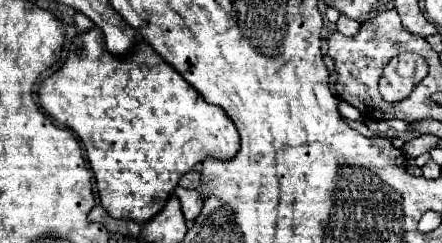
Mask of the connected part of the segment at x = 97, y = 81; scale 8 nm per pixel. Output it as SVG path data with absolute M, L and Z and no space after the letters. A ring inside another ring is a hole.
M99 27L73 37L61 69L39 85L39 103L57 123L75 131L85 145L95 173L99 201L115 219L133 219L137 223L149 221L163 209L183 173L191 171L207 157L229 159L239 149L239 133L235 123L227 119L227 113L217 105L203 101L199 91L193 85L187 85L171 65L161 61L149 43L139 41L131 53L115 57L105 51L103 31Z

